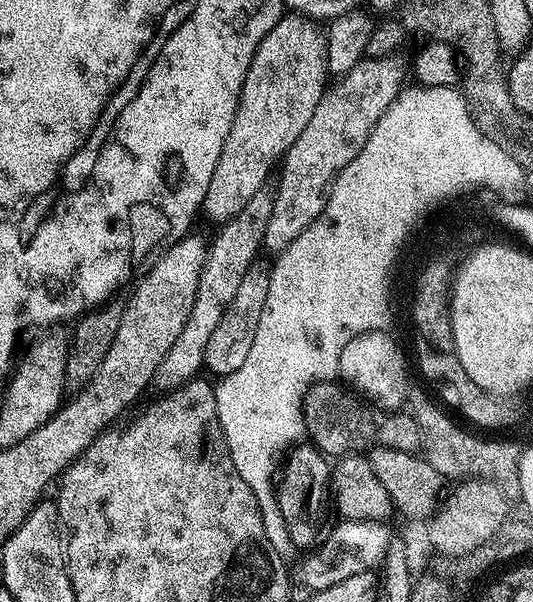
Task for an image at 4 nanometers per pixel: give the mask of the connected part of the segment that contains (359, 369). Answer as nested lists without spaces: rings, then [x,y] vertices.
[[[376,329],[348,340],[342,348],[338,370],[339,377],[345,385],[350,384],[348,386],[357,395],[367,403],[372,402],[384,409],[384,412],[399,411],[407,401],[409,387],[404,354],[389,334],[389,331]]]

